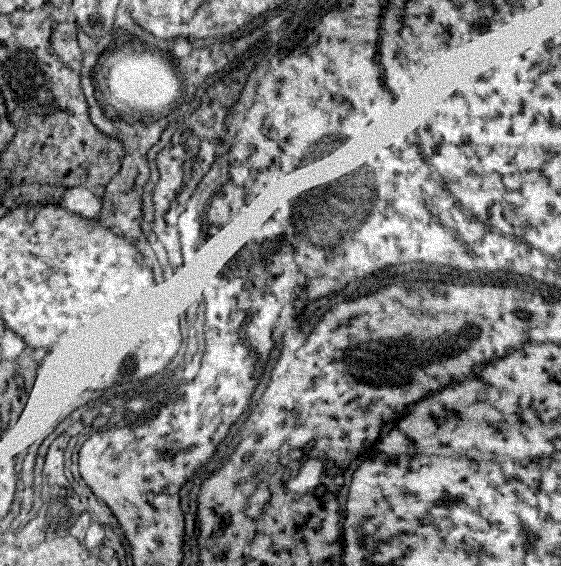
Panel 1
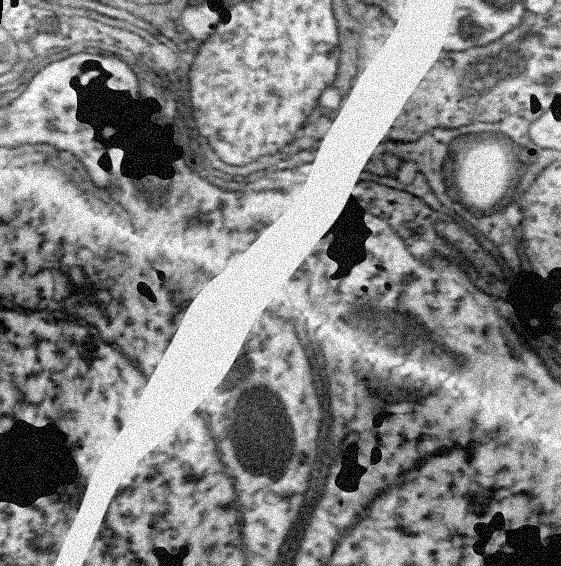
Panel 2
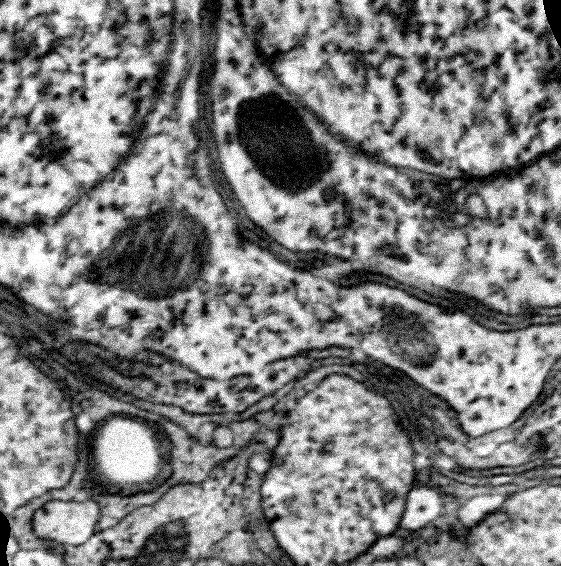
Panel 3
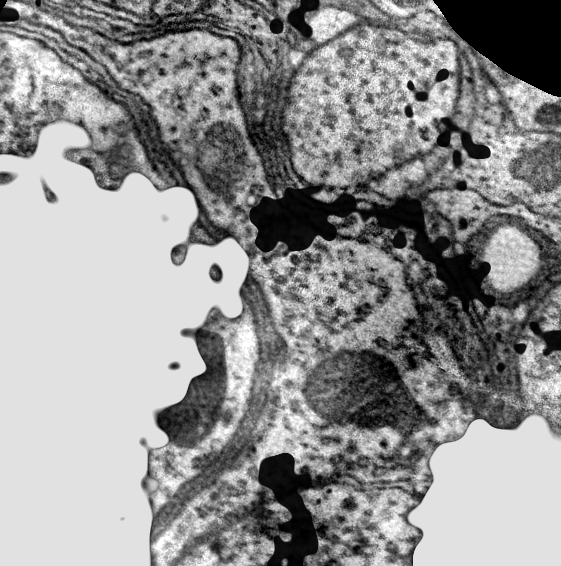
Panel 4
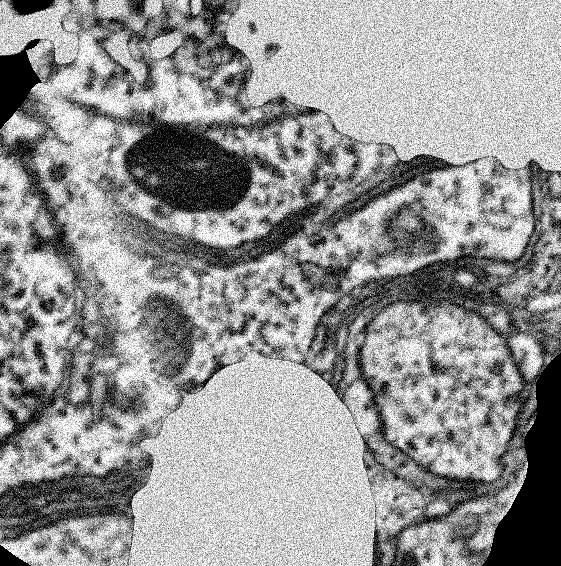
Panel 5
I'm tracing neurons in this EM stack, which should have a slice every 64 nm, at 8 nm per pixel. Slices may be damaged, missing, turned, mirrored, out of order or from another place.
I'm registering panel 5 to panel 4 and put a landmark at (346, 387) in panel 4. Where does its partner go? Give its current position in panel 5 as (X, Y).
(164, 327)

